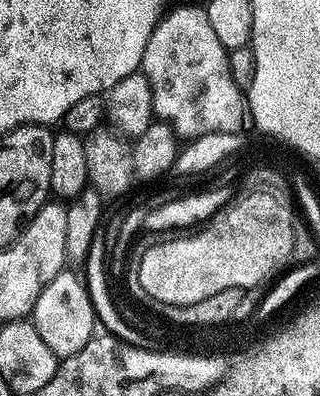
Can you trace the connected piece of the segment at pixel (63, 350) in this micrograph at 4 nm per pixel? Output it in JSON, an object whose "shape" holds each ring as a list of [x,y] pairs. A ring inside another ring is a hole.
{"shape":[[[65,271],[54,279],[50,279],[42,295],[38,295],[36,306],[30,314],[30,320],[34,327],[38,327],[38,335],[42,335],[46,347],[50,347],[50,351],[54,351],[60,359],[82,351],[82,347],[90,343],[90,339],[98,329],[96,311],[92,305],[88,287],[79,276],[76,278],[71,271]]]}

